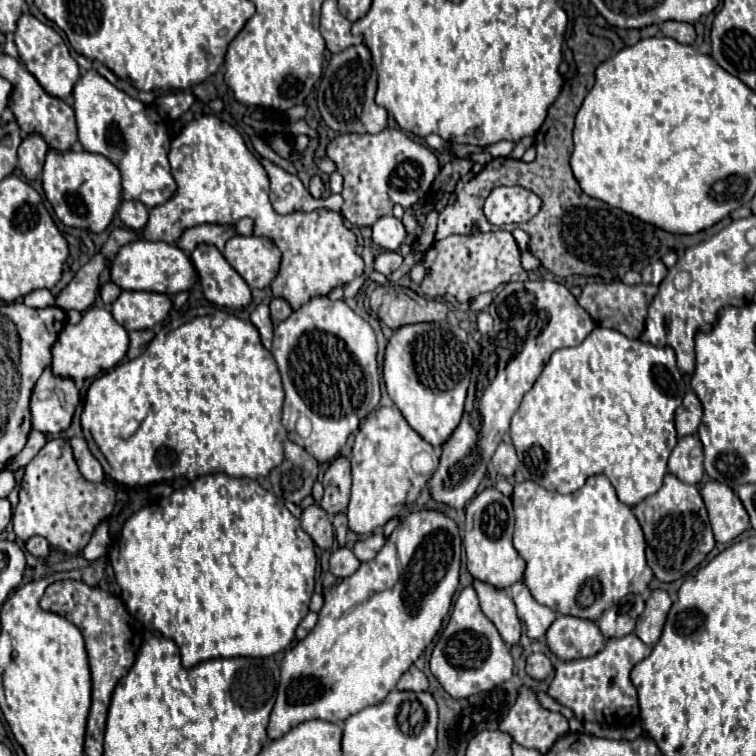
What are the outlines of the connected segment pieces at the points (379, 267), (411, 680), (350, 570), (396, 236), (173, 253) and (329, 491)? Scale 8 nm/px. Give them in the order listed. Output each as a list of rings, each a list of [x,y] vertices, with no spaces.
[[[383,252],[375,258],[375,264],[373,268],[381,274],[389,274],[389,272],[395,272],[403,262],[403,256],[399,252]]]
[[[411,666],[397,682],[397,690],[413,690],[413,692],[421,692],[421,690],[427,690],[427,678],[425,674]]]
[[[337,548],[331,552],[331,574],[337,578],[347,578],[351,574],[355,574],[361,566],[359,558],[349,550],[349,548]]]
[[[383,216],[373,224],[373,242],[379,244],[385,250],[399,250],[399,246],[403,244],[407,232],[401,220],[397,220],[395,216]]]
[[[135,240],[121,246],[111,262],[109,272],[111,282],[115,282],[121,290],[147,290],[173,296],[177,292],[189,290],[195,284],[195,270],[189,256],[177,246],[151,240]]]
[[[337,458],[329,464],[323,478],[323,486],[325,486],[325,494],[319,506],[329,516],[345,512],[351,496],[351,468],[347,458]]]

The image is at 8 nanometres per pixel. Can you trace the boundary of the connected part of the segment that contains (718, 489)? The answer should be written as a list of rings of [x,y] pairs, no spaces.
[[[711,480],[701,488],[701,496],[717,542],[727,544],[749,528],[749,516],[729,486]]]

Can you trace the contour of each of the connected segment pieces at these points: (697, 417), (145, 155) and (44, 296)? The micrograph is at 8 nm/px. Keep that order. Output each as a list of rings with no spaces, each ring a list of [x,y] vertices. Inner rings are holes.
[[[687,392],[683,398],[683,404],[675,410],[675,428],[677,436],[689,436],[697,432],[697,426],[703,416],[703,406],[695,392]]]
[[[85,72],[73,88],[79,142],[87,152],[95,152],[111,160],[123,178],[123,200],[139,200],[147,208],[161,206],[177,194],[177,182],[171,176],[169,122],[163,120],[153,106],[131,98],[123,90],[107,82],[99,72]]]
[[[33,290],[31,294],[25,296],[25,304],[29,308],[45,308],[45,306],[53,306],[55,298],[49,290]]]

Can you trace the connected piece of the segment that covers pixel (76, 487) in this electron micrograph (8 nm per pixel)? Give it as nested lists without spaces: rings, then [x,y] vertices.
[[[53,438],[25,466],[25,478],[19,492],[19,504],[13,512],[13,528],[21,542],[43,536],[57,552],[77,554],[89,544],[95,526],[105,520],[116,502],[114,488],[105,482],[89,482],[77,470],[67,440]]]

